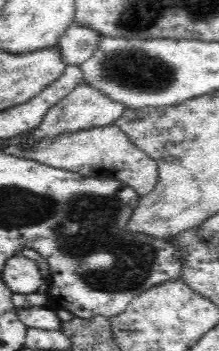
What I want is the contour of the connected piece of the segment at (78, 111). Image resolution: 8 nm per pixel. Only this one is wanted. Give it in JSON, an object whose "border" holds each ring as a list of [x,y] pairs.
{"border":[[[81,81],[64,99],[60,100],[56,106],[53,106],[44,116],[41,124],[32,130],[31,140],[25,144],[19,144],[21,149],[34,145],[37,141],[45,137],[54,137],[60,134],[77,132],[80,130],[102,127],[115,124],[118,118],[126,110],[126,105],[111,99],[107,93],[101,89],[95,89],[93,85]]]}

